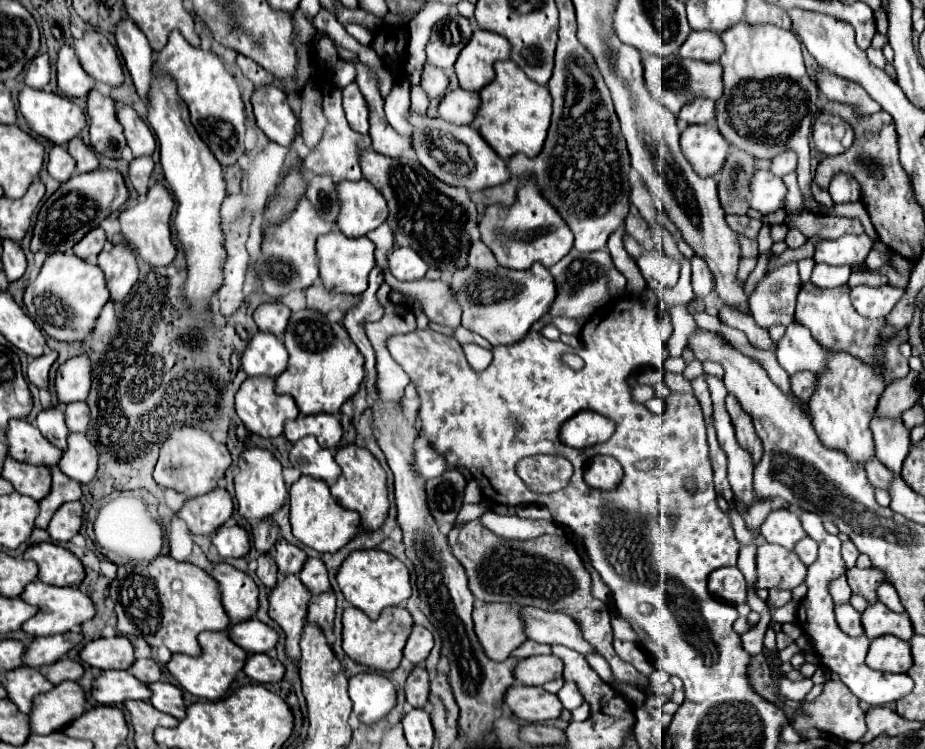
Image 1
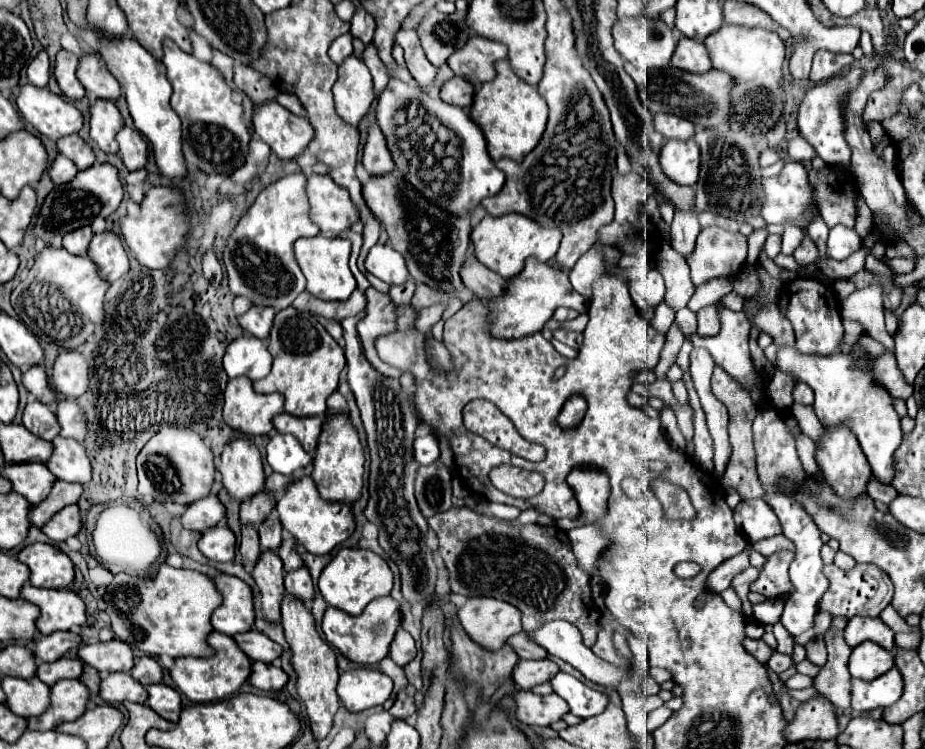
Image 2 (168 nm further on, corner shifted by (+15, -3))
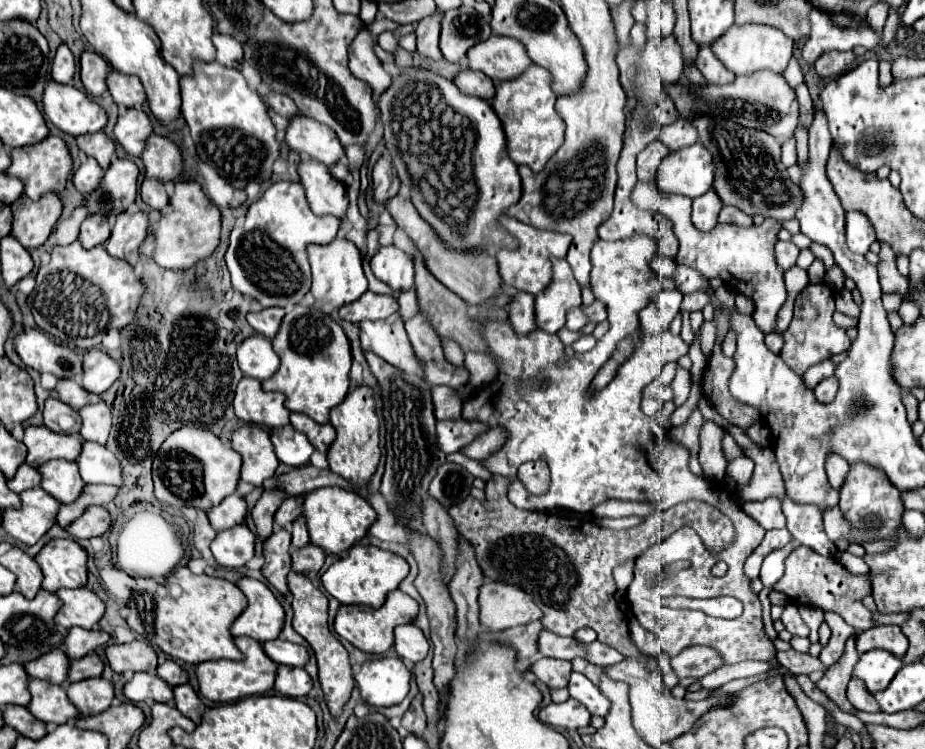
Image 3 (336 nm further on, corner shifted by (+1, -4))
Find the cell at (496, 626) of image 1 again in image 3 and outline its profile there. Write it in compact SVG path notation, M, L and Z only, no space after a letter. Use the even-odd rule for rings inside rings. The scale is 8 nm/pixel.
M503 582L483 584L479 590L479 606L479 620L491 632L529 624L543 616L529 594Z

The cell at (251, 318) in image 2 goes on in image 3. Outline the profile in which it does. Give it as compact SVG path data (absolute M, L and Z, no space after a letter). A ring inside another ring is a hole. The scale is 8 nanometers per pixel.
M265 308L261 312L247 314L247 320L259 334L263 334L271 340L279 332L279 324L281 324L283 316L285 316L283 308Z

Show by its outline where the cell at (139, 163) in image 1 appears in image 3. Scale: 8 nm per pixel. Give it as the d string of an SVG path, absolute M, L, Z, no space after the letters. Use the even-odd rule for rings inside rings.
M145 178L141 184L141 198L155 210L163 210L169 204L169 196L165 192L165 184L155 178Z

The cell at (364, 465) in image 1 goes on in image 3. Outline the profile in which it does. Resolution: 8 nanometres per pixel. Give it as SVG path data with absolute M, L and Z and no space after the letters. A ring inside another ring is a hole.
M359 386L353 392L347 394L343 404L335 406L331 410L331 420L333 428L337 430L337 438L327 450L327 460L331 472L351 480L355 486L367 486L371 476L377 470L379 458L381 458L381 448L379 448L379 418L375 414L375 400L373 394L367 386Z

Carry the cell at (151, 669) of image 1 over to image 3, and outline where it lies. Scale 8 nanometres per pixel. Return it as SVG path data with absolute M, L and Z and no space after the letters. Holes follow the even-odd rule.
M167 658L165 662L161 662L161 664L157 666L155 674L157 674L161 680L165 680L169 686L177 686L177 684L187 682L187 672L185 672L175 660L171 660L171 658Z

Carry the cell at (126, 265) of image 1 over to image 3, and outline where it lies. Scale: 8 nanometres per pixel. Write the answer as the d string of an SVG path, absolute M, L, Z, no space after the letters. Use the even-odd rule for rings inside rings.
M123 212L117 216L111 230L111 238L105 242L105 250L113 258L127 260L131 266L137 264L139 244L147 236L147 214L145 212Z

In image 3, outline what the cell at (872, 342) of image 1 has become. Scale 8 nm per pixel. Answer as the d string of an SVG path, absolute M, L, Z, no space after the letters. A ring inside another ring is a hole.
M807 284L807 288L803 288L803 292L799 292L799 296L795 298L795 314L787 332L783 334L785 346L781 350L781 358L795 374L803 376L805 370L813 364L819 364L833 354L849 350L851 340L847 336L847 330L839 328L833 322L833 312L835 292L827 284Z

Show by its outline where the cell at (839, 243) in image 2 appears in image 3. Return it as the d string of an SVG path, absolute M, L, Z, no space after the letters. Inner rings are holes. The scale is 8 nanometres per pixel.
M847 212L847 246L855 254L867 254L869 246L875 242L875 230L869 224L867 216L861 212Z

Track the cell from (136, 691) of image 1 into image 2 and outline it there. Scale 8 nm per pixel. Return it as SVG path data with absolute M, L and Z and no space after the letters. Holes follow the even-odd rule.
M109 673L101 681L99 695L107 703L121 703L121 701L145 703L149 697L147 689L139 681L135 681L129 673Z

